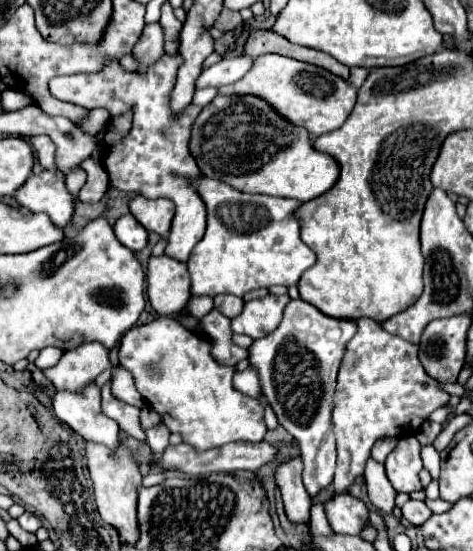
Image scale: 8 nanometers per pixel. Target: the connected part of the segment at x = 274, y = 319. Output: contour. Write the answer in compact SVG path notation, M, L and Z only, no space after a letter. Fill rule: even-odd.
M267 295L263 299L253 299L245 303L243 313L237 319L233 319L233 331L249 337L269 335L279 325L283 307L287 305L287 301L289 301L289 295L283 295L283 297ZM269 301L271 301L271 309L269 309Z

